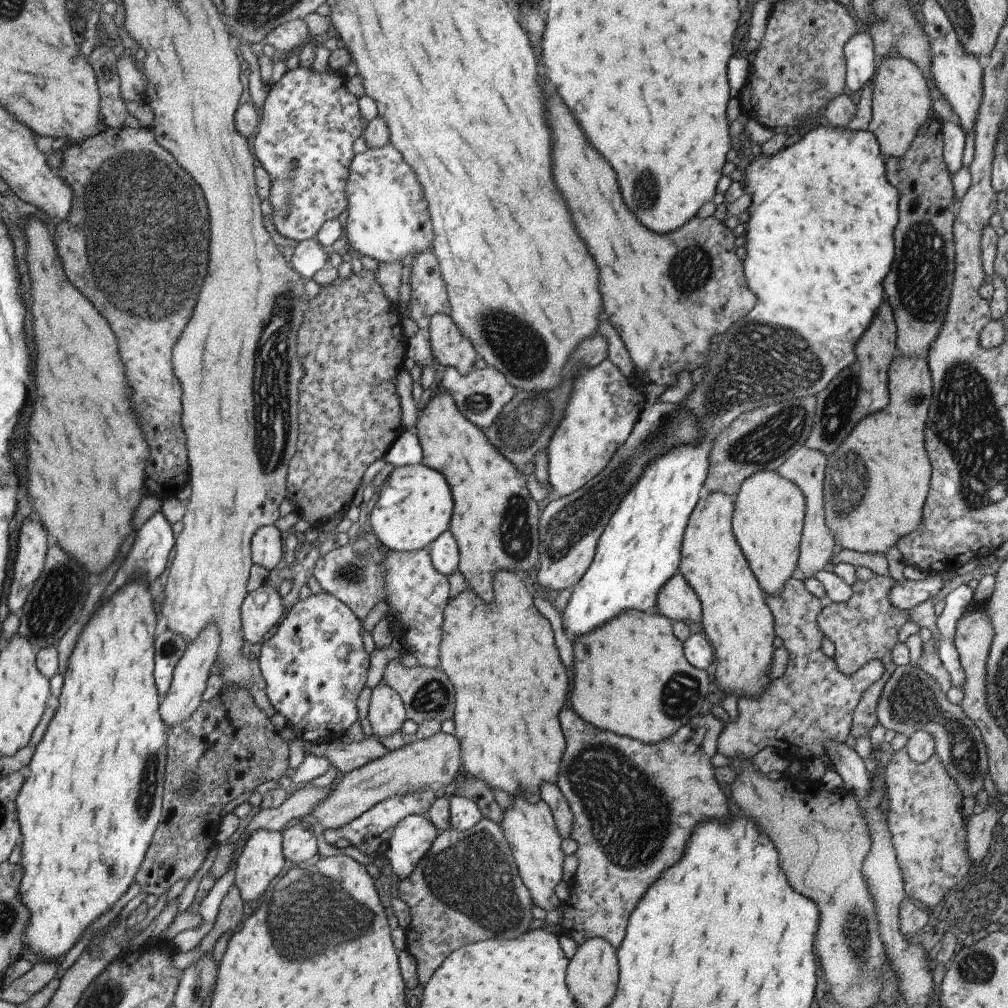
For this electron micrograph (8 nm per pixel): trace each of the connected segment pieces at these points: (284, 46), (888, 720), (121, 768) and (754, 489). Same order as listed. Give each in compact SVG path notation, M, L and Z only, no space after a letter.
M297 19L276 26L268 33L265 42L271 44L279 56L287 58L291 51L300 48L308 38L307 25Z
M909 663L896 666L881 689L876 706L876 720L885 730L903 733L907 738L918 730L924 730L933 737L934 753L944 764L945 770L963 795L975 799L977 790L982 788L983 775L988 772L980 732L959 705L949 703L931 675Z
M137 576L135 582L123 586L119 594L113 594L89 620L85 626L77 648L71 654L69 668L65 672L65 686L61 694L61 706L55 718L49 724L45 738L35 747L30 760L31 776L27 778L25 786L18 796L19 818L23 828L23 862L27 866L27 878L23 878L23 898L27 898L27 906L31 906L31 926L27 930L27 940L35 954L41 952L45 958L61 958L65 956L75 942L83 936L83 932L109 908L113 908L121 896L131 888L135 876L145 860L145 854L151 846L159 823L162 821L162 808L164 807L164 794L166 793L166 768L168 765L168 738L170 729L162 717L162 702L159 702L159 692L155 684L155 628L157 628L157 608L153 604L153 594L147 586L147 580Z
M758 470L743 480L733 501L733 536L764 594L776 595L796 570L805 506L802 490L775 471Z

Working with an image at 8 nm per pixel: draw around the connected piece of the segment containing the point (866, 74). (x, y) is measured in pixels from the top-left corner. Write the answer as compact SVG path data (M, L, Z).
M856 32L845 42L842 50L846 64L845 89L855 92L871 81L876 59L870 36Z

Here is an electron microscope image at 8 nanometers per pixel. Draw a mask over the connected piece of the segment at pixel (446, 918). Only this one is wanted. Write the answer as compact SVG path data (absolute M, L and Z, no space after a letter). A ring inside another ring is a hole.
M481 817L464 831L440 832L407 879L393 882L395 896L410 908L410 922L405 927L406 950L413 956L419 982L427 982L441 961L456 948L487 939L518 937L535 924L531 917L530 892L522 883L500 825Z

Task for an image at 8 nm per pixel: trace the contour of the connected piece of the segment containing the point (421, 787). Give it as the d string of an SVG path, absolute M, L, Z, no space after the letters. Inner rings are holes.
M442 733L426 738L417 739L411 744L404 744L379 758L343 774L342 779L330 791L330 794L307 815L307 822L317 822L325 829L338 829L349 821L356 819L369 810L375 803L391 797L433 791L436 794L445 792L460 775L462 766L460 748L453 735Z

